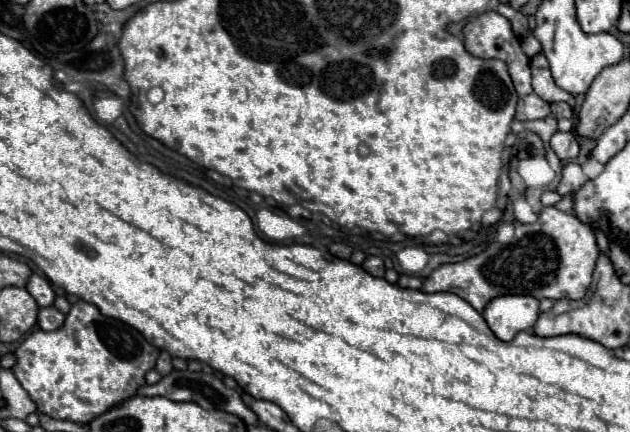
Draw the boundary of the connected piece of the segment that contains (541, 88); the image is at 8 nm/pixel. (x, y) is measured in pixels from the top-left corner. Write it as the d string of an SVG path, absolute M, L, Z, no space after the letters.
M533 67L531 71L533 71L533 89L535 89L535 93L537 93L541 99L545 99L547 103L565 101L565 103L569 103L571 107L575 107L575 97L555 85L549 69L537 69L537 67Z

